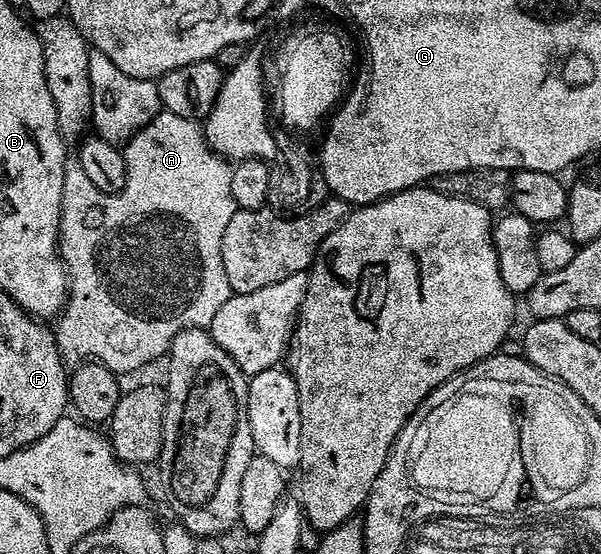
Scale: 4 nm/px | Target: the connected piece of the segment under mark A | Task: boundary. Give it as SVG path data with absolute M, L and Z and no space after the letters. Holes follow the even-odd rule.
M161 111L149 122L143 130L131 137L123 147L124 161L126 162L126 186L120 193L107 193L90 182L86 177L86 170L78 162L68 162L64 166L64 185L62 186L62 210L60 211L60 243L58 251L64 260L64 268L68 271L68 303L64 305L54 324L56 345L60 355L69 365L75 366L81 362L95 362L104 364L111 372L136 372L156 359L163 357L168 347L184 328L207 329L212 323L214 314L233 296L232 287L226 278L226 266L222 266L222 236L226 232L227 223L236 213L237 206L232 196L231 163L211 151L204 136L203 127L194 118L182 118L178 114ZM154 180L160 182L160 208L140 208L142 200L144 206L150 202L150 194L154 200Z

